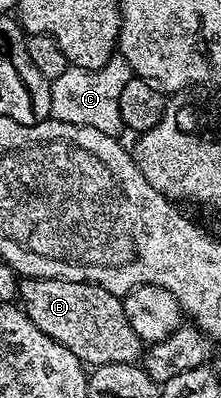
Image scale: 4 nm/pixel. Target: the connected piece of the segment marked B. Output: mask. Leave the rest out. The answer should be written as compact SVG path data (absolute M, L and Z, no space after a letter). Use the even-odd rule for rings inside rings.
M23 278L18 283L17 294L20 299L23 297L22 309L33 320L33 324L37 324L41 332L57 340L57 344L65 344L65 348L69 348L69 352L73 352L73 356L77 356L88 367L118 362L135 364L142 359L145 344L139 339L137 332L133 332L129 318L125 316L123 298L120 295L94 286L92 282L74 282L60 278Z

